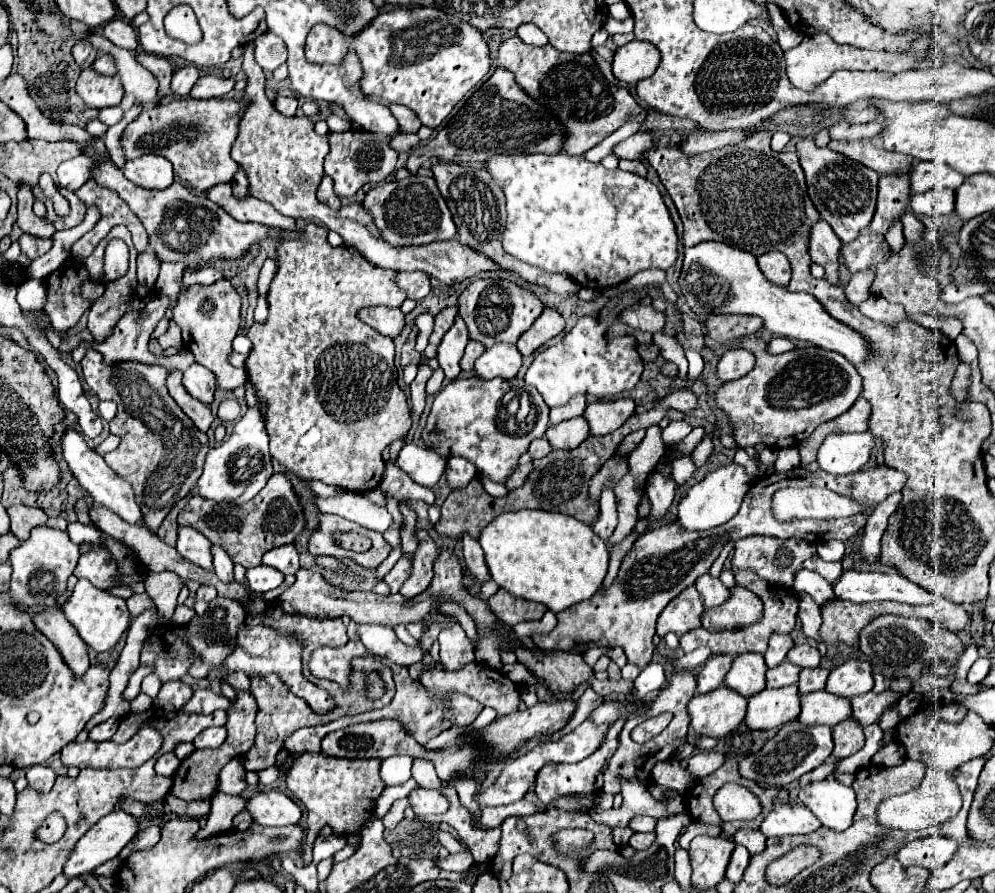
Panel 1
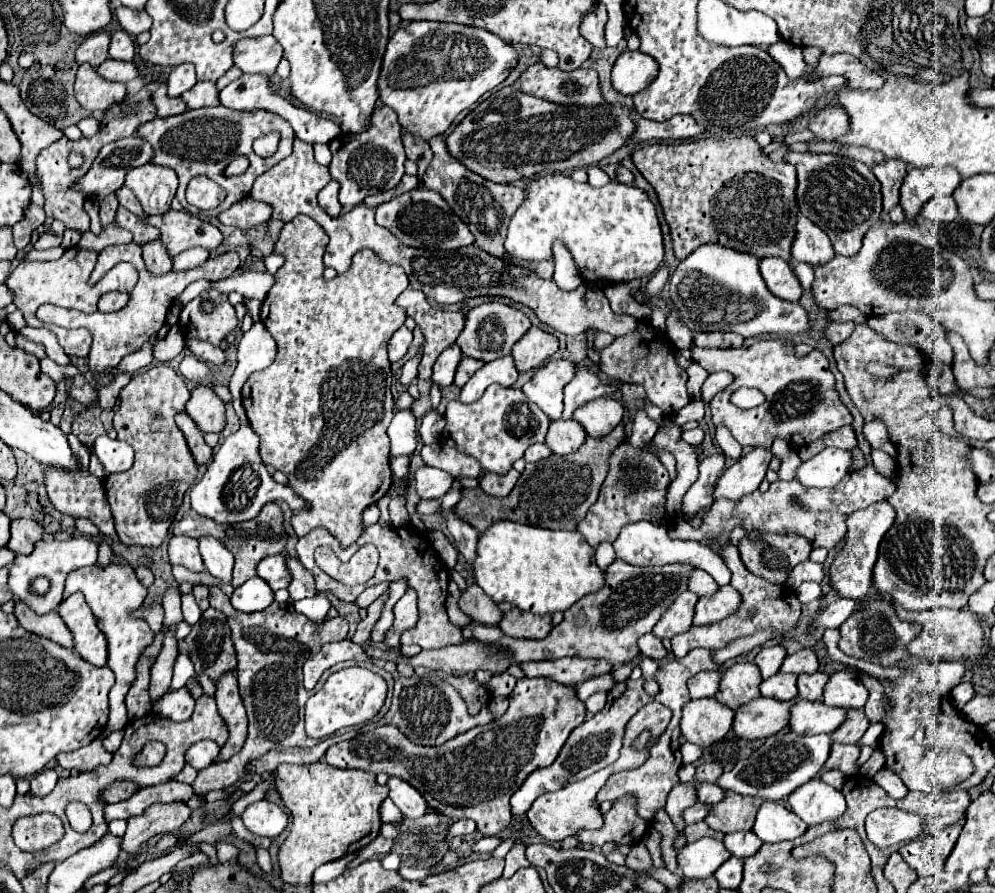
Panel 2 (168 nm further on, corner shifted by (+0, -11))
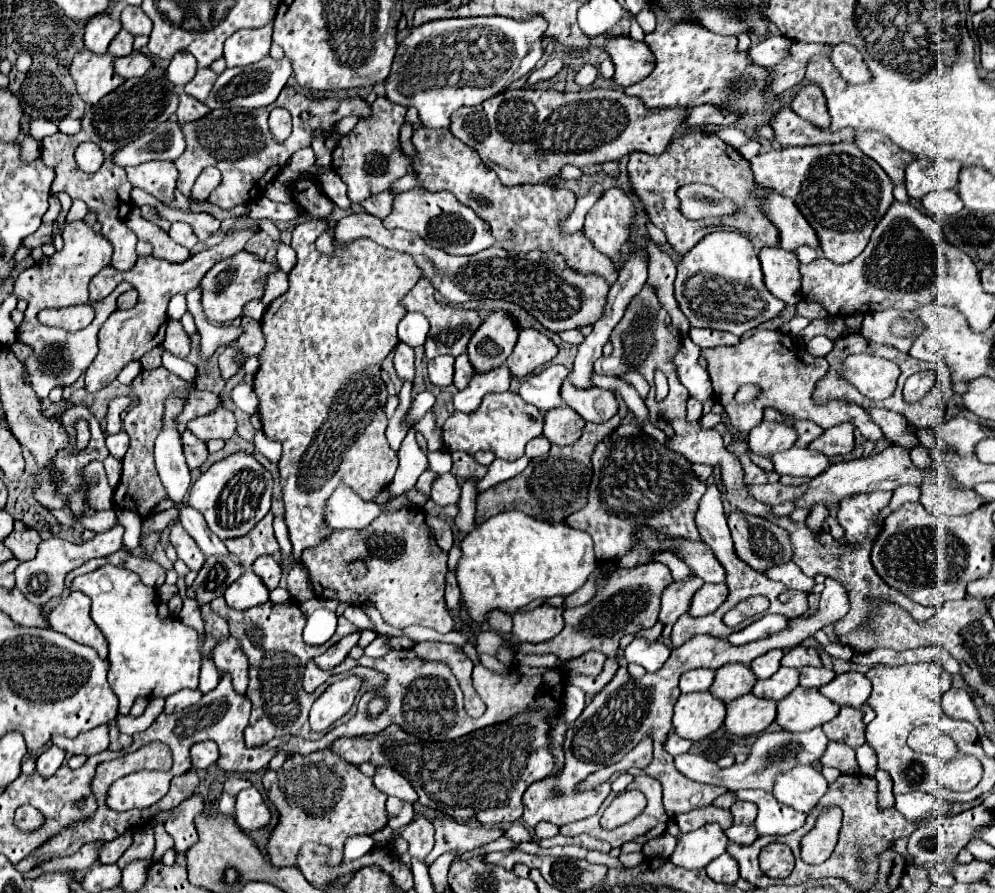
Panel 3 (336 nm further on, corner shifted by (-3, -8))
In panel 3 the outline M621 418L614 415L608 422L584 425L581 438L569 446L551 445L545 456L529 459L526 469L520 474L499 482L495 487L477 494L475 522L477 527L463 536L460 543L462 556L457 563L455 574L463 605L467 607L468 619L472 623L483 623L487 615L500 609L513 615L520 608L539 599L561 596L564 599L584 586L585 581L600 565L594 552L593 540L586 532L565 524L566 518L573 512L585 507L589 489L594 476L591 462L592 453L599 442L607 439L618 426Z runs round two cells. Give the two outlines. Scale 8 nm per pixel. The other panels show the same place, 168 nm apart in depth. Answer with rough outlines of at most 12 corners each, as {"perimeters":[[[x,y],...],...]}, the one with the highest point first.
{"perimeters":[[[618,415],[551,445],[514,478],[479,492],[476,525],[522,511],[565,523],[584,508],[596,445]],[[495,514],[463,536],[472,623],[564,599],[600,565],[586,532]]]}

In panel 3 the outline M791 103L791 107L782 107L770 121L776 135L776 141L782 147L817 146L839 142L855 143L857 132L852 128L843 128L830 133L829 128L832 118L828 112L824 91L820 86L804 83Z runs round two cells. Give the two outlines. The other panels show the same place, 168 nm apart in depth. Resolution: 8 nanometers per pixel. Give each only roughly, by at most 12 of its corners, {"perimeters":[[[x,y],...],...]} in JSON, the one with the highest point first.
{"perimeters":[[[804,83],[791,103],[800,118],[829,130],[832,118],[820,86]],[[782,107],[770,121],[782,147],[855,143],[857,132],[830,133]]]}

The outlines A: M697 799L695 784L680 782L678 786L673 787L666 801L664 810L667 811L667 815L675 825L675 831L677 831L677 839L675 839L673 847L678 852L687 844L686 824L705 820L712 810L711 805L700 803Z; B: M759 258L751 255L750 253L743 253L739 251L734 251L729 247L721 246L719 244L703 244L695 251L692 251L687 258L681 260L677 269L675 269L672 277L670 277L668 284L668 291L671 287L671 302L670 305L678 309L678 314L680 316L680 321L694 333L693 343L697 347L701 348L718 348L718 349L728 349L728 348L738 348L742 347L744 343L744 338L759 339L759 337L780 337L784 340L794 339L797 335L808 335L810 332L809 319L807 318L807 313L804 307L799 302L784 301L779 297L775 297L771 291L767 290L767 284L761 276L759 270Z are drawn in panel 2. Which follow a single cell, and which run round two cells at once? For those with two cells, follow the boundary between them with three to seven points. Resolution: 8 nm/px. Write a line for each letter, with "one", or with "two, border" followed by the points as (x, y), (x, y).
A: two, border (697, 801), (683, 812), (682, 819), (686, 823)
B: two, border (694, 333), (697, 331), (730, 331), (744, 337)

